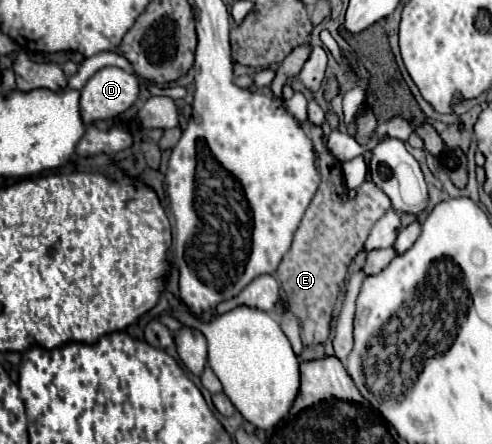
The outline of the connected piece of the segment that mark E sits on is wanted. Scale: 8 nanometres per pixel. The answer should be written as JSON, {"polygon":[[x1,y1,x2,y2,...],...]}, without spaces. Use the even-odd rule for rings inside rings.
{"polygon":[[319,147,317,151,321,183,295,231,293,245,277,271,281,283,285,283,287,307,301,319,301,323,311,319,313,343,323,343,329,337,333,305,347,277,347,265,361,251,371,227,391,207,391,201,373,181,365,181,361,189,357,189,355,199,339,199,339,183,335,179,331,181,331,177,335,177,331,171,341,171,341,163,327,147]]}

